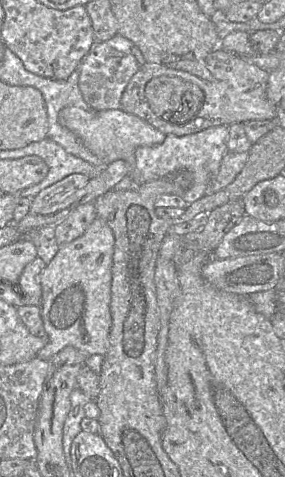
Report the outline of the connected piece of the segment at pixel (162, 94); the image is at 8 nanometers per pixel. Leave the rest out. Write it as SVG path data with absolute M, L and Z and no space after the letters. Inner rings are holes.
M159 76L151 79L145 87L145 96L151 110L160 118L167 120L174 115L181 107L184 96L188 96L185 102L189 99L195 99L190 92L183 91L194 91L191 86L192 83L183 81L178 77L170 76Z

